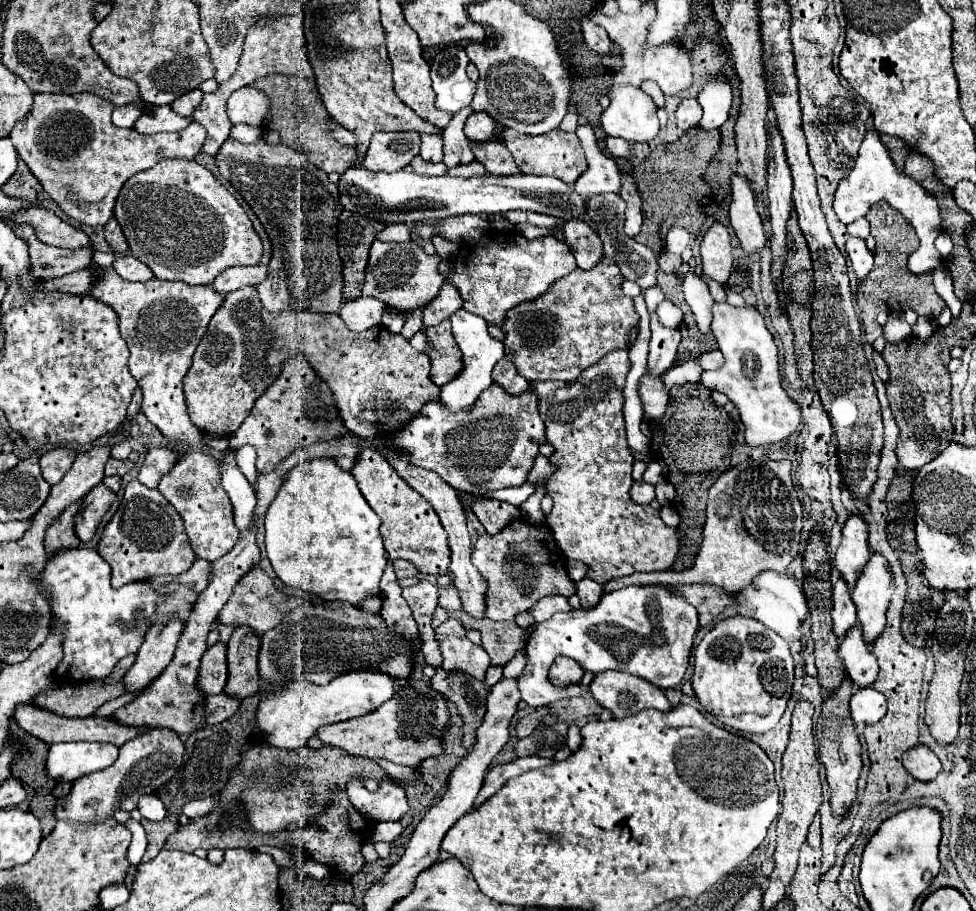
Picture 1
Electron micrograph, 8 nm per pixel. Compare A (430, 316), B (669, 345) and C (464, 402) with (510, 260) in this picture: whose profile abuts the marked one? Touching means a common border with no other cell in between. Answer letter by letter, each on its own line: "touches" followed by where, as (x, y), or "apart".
A: touches (457, 290)
B: apart
C: touches (475, 314)

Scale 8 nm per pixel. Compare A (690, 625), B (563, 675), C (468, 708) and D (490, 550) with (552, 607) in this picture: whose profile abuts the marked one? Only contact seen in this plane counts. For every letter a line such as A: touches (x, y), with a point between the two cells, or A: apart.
A: touches (554, 614)
B: apart
C: apart
D: touches (547, 596)

